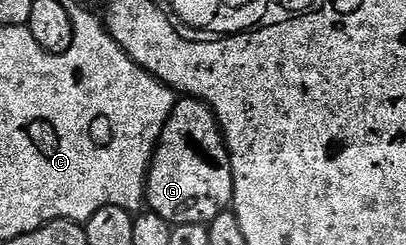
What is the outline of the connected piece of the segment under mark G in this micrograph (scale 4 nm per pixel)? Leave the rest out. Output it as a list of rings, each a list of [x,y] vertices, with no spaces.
[[[181,97],[174,104],[168,123],[162,128],[160,142],[148,165],[148,183],[144,185],[146,206],[151,213],[162,216],[172,227],[198,224],[207,226],[232,205],[234,176],[214,112],[197,98]]]

